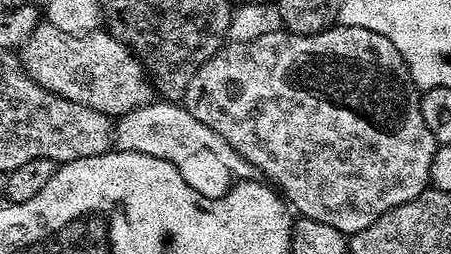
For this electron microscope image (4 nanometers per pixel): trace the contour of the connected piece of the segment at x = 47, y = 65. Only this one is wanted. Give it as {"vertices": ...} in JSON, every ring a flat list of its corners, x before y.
{"vertices":[[41,22,29,35,27,42,21,45,19,59,25,67,25,73,39,86,43,86,56,96,62,96,71,102,79,102,79,106,99,110,104,116,110,118,123,117,131,110,150,103,151,100,151,85,140,60,130,52,126,44,116,40,107,30,89,32,86,36,76,36,59,30,51,23]]}

